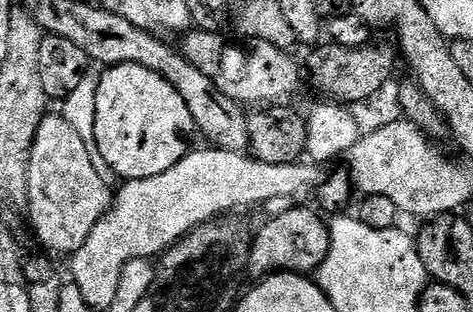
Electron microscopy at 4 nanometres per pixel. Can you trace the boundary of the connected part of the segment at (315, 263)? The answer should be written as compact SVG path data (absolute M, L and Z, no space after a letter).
M301 206L295 207L294 210L282 209L281 213L272 215L268 219L270 222L258 234L256 231L249 248L248 268L248 273L254 274L254 279L260 280L274 272L309 276L320 268L329 251L329 227L326 219L321 219L322 215L316 209L314 210L304 210Z

